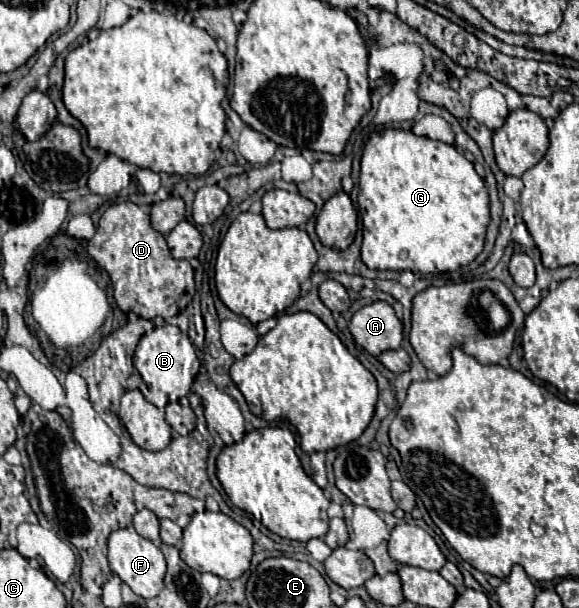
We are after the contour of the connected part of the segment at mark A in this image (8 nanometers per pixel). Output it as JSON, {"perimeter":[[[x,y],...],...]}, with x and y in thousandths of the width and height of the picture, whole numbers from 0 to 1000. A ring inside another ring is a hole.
{"perimeter":[[[644,497],[617,510],[603,530],[603,546],[644,586],[672,572],[686,576],[696,559],[696,533],[668,497]]]}

